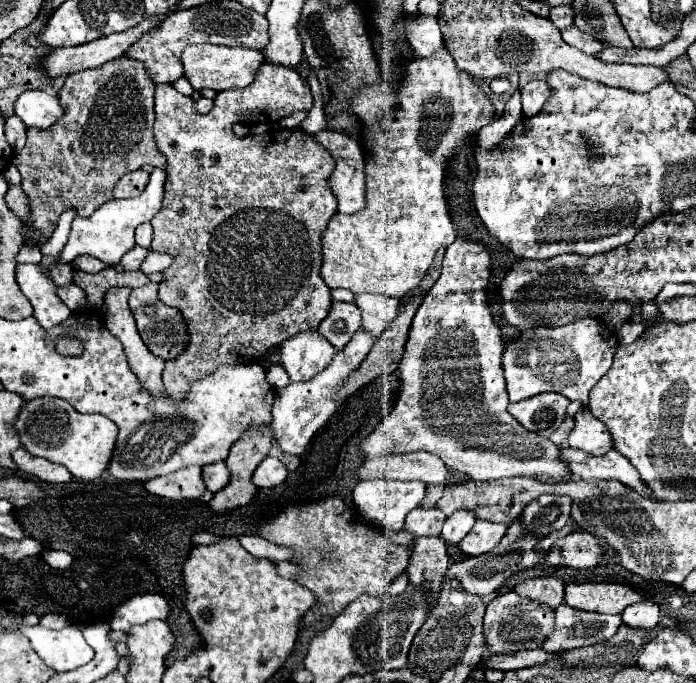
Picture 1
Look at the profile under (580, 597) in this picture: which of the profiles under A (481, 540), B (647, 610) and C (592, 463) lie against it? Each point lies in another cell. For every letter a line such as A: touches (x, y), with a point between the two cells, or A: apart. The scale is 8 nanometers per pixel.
A: apart
B: touches (631, 605)
C: apart

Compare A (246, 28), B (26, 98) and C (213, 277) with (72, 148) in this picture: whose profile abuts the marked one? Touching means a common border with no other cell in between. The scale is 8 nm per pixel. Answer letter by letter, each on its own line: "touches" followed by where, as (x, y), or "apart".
A: touches (143, 66)
B: touches (57, 121)
C: touches (153, 130)

